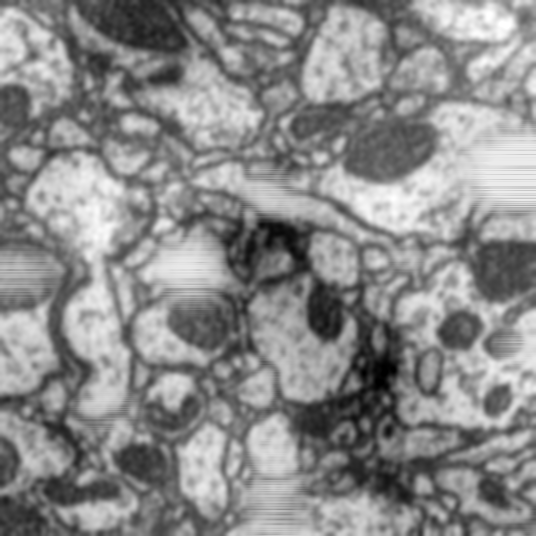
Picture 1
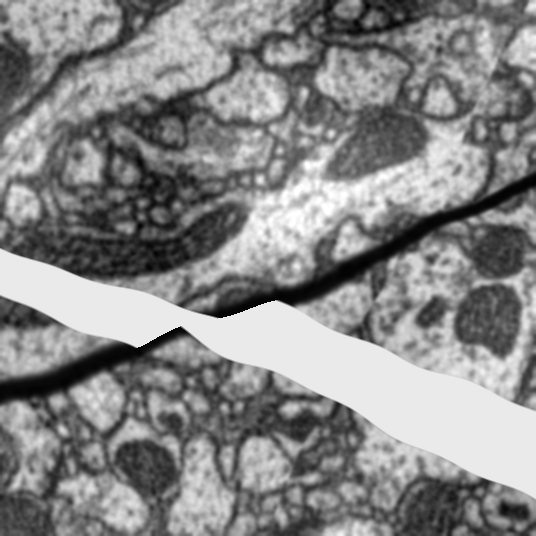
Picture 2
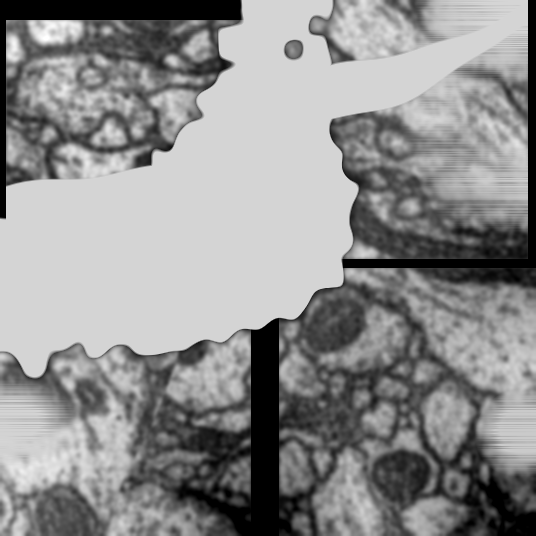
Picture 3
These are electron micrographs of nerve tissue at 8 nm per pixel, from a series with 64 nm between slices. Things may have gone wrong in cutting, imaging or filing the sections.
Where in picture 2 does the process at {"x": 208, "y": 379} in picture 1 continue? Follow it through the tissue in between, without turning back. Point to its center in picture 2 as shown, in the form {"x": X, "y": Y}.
{"x": 167, "y": 379}

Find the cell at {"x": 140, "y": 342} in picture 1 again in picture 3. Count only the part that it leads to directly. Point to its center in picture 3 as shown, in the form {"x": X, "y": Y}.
{"x": 340, "y": 328}

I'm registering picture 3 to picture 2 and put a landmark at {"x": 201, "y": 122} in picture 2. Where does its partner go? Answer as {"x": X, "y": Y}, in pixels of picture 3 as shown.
{"x": 362, "y": 127}

